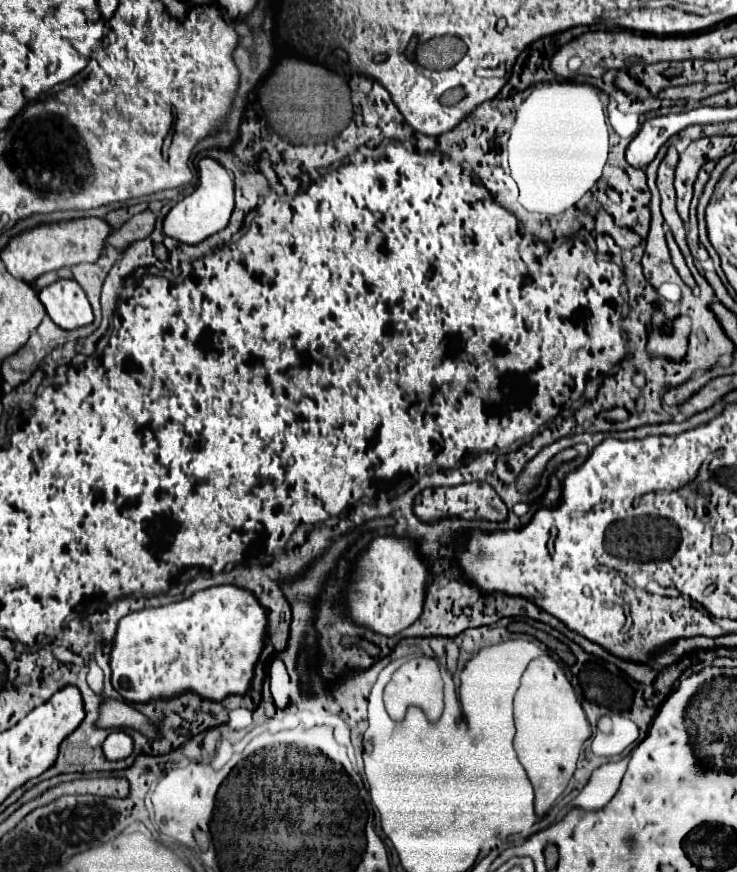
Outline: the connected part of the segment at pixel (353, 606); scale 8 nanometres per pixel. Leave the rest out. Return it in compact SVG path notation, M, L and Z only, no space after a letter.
M376 538L372 540L370 548L360 554L356 570L352 572L352 582L348 586L348 596L346 596L346 608L356 624L368 626L376 630L378 634L384 636L394 636L414 624L418 616L422 614L422 602L424 602L424 584L428 580L426 564L418 558L416 544L410 540L398 540L398 538Z

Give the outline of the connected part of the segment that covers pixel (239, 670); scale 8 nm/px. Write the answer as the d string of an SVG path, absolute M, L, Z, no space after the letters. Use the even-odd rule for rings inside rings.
M214 586L194 592L190 598L160 608L146 608L124 616L118 624L114 646L110 652L112 686L118 694L136 704L152 698L170 698L186 690L202 698L222 700L230 694L244 694L254 676L254 664L266 638L266 614L252 592L238 586Z

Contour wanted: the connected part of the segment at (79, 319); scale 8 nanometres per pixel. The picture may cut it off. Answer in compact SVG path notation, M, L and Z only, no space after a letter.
M58 278L50 286L40 290L40 300L48 312L48 316L64 330L74 330L78 326L86 326L94 320L90 302L84 290L74 280Z

